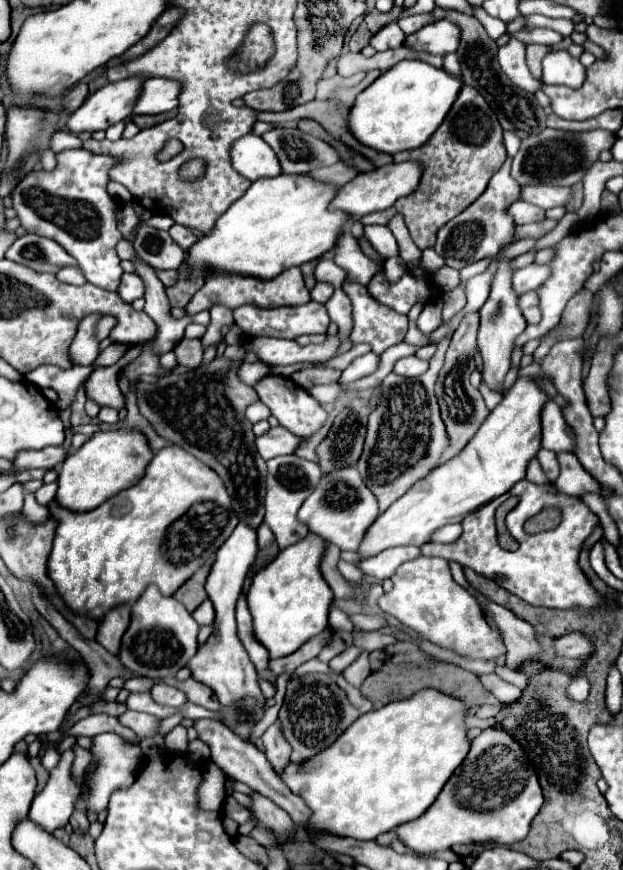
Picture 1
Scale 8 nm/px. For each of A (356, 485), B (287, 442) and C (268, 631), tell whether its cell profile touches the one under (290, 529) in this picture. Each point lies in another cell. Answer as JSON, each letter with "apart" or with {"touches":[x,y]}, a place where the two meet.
{"A":{"touches":[302,505]},"B":{"touches":[279,455]},"C":{"touches":[295,542]}}

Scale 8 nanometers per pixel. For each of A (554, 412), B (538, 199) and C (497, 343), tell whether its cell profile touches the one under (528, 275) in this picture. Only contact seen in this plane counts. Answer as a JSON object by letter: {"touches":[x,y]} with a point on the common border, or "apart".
{"A":"apart","B":"apart","C":{"touches":[512,287]}}

